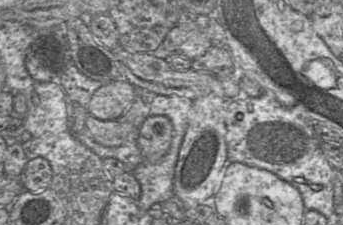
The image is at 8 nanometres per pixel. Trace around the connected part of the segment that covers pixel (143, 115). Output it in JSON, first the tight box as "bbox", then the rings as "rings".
{"bbox":[86,96,148,147],"rings":[[[135,96],[132,105],[118,119],[100,120],[89,115],[86,127],[96,142],[107,147],[118,147],[126,142],[137,141],[140,127],[148,117],[148,108],[142,97]]]}

